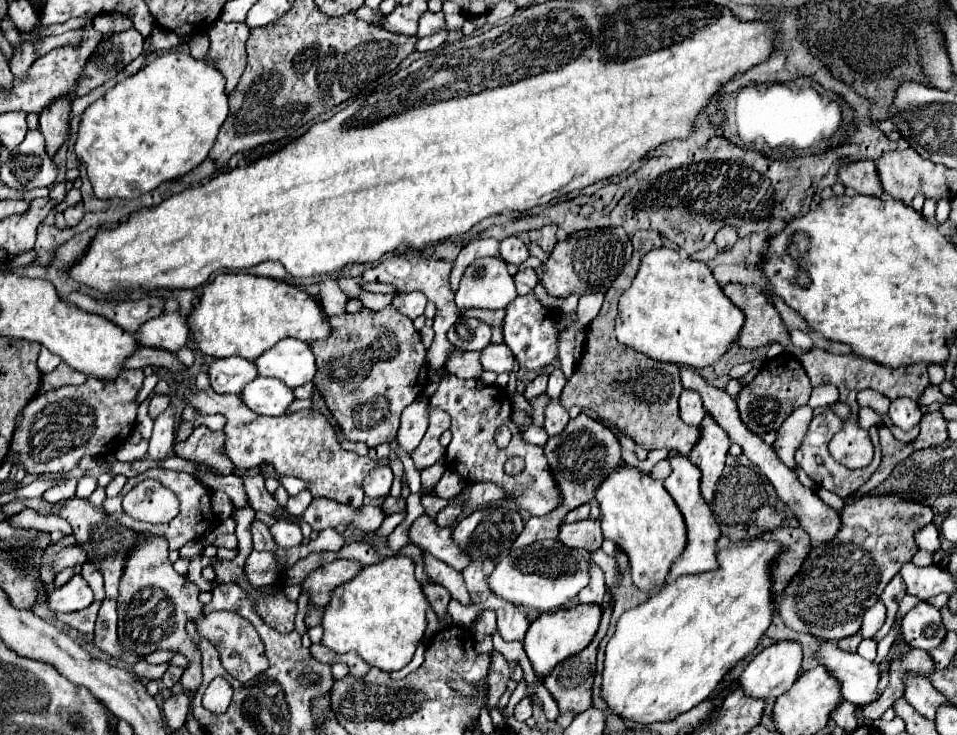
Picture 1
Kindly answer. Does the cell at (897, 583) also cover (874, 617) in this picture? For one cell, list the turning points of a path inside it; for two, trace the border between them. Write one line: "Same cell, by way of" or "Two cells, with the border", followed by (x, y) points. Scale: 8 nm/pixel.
Two cells, with the border (873, 639), (886, 621), (887, 609), (885, 604), (883, 604), (883, 602), (879, 600)

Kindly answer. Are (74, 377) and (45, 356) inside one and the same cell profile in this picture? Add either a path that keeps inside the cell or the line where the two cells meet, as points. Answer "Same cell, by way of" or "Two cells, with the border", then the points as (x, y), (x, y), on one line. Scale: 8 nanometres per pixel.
Two cells, with the border (42, 374), (48, 374), (53, 372), (53, 370), (55, 370), (55, 368), (57, 368), (57, 366), (59, 366), (59, 364), (61, 364), (62, 361)

